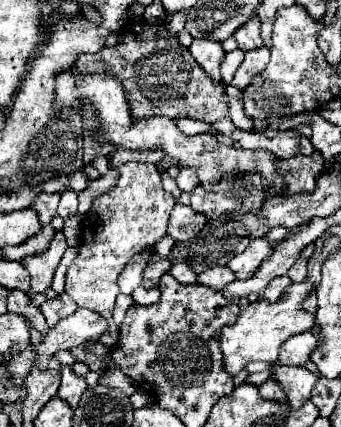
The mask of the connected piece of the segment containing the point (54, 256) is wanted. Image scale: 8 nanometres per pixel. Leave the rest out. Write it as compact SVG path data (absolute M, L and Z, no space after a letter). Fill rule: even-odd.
M57 233L49 245L49 249L43 255L35 255L35 257L27 257L21 263L25 265L25 269L31 275L31 289L27 295L45 291L47 287L51 287L51 279L55 273L57 263L61 261L63 253L67 249L67 241L63 233Z

